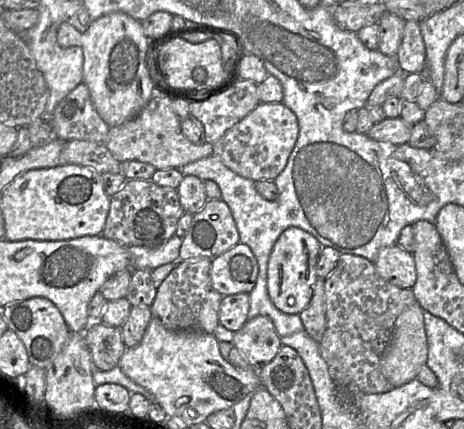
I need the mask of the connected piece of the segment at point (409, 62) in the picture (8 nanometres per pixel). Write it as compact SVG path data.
M406 21L396 57L402 73L418 73L424 76L426 75L426 48L419 23Z

